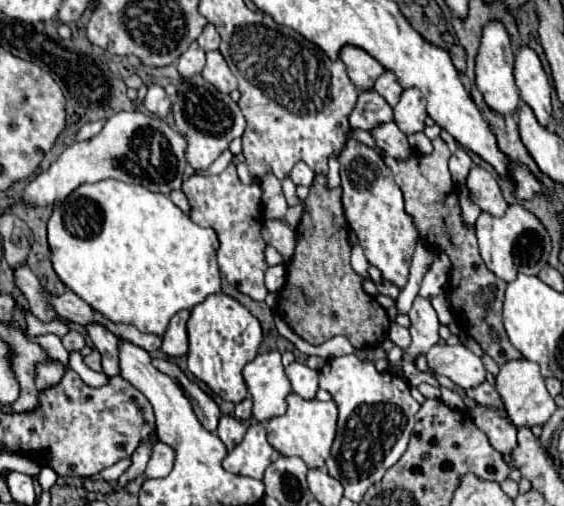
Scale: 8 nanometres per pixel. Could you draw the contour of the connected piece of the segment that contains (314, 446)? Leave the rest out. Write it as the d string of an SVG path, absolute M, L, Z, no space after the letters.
M289 393L287 397L287 413L275 419L267 421L267 439L269 443L283 455L283 457L301 457L309 469L325 469L325 461L331 457L331 445L335 439L335 427L337 427L337 405L333 401L319 401L319 399L301 399L297 393Z

